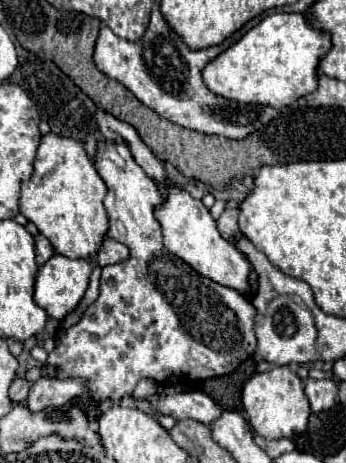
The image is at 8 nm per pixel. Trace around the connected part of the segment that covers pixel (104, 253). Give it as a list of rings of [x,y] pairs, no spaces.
[[[106,237],[104,247],[102,247],[100,253],[98,253],[98,265],[100,265],[100,267],[106,267],[106,265],[122,263],[122,261],[126,261],[128,257],[130,257],[130,251],[128,251],[126,245],[122,245],[122,243]]]

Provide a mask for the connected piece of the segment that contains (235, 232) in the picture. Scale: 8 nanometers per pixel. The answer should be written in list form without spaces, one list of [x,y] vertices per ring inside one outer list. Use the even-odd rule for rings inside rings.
[[[226,209],[226,211],[220,215],[220,219],[216,221],[220,235],[222,235],[224,239],[232,241],[232,243],[242,237],[240,227],[238,227],[238,213],[240,213],[238,209]]]

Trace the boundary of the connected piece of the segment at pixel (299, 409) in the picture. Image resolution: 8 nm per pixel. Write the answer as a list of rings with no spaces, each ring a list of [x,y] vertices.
[[[272,367],[268,373],[256,373],[242,391],[242,405],[254,433],[264,439],[284,439],[304,433],[308,429],[310,405],[304,393],[302,379],[290,367]]]

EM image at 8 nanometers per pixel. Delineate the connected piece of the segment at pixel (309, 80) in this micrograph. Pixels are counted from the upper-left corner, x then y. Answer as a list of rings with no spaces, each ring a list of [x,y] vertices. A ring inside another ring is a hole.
[[[274,13],[252,27],[240,41],[210,61],[204,71],[204,83],[216,95],[240,103],[286,107],[296,99],[316,91],[318,63],[330,51],[330,31],[312,27],[304,13]]]

